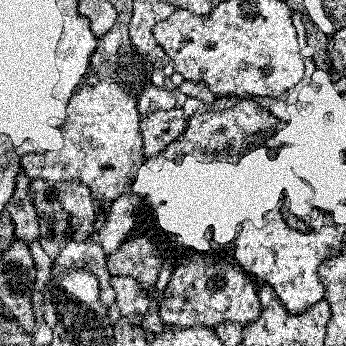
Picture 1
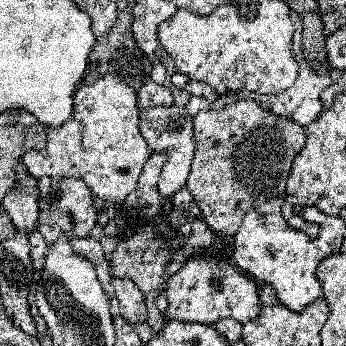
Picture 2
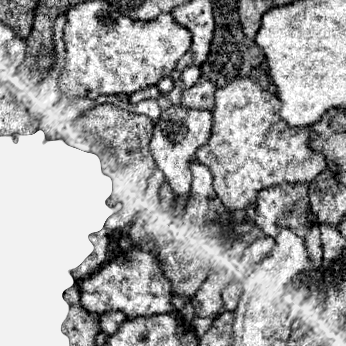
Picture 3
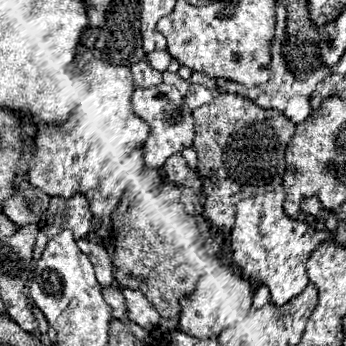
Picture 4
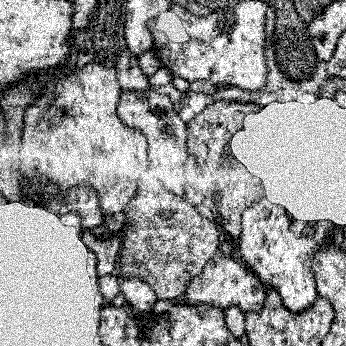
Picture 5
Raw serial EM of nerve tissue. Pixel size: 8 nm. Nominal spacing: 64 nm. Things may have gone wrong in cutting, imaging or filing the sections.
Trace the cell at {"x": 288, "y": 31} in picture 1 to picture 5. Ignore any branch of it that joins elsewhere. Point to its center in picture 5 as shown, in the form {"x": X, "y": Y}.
{"x": 232, "y": 48}

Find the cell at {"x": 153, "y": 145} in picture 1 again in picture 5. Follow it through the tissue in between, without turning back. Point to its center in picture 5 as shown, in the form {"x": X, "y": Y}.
{"x": 153, "y": 114}

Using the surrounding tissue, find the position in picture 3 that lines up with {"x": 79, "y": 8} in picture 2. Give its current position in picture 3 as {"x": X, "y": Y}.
{"x": 271, "y": 13}

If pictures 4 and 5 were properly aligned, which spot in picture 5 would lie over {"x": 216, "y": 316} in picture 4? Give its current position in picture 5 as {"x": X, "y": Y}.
{"x": 220, "y": 295}

